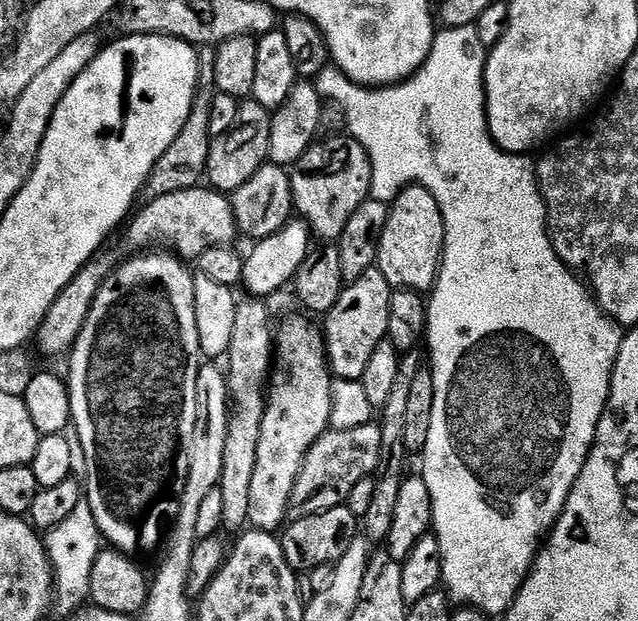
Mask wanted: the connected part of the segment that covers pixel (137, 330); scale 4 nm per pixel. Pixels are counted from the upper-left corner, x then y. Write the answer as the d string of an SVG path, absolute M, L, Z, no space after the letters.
M138 253L130 260L119 262L118 267L104 281L102 288L96 293L91 311L83 328L80 329L79 337L74 343L74 348L69 352L70 379L68 375L68 386L70 388L70 417L72 426L78 431L80 444L84 449L84 457L87 458L87 475L84 478L84 498L91 506L92 515L95 518L101 538L111 548L118 543L122 545L123 553L130 553L136 549L136 541L140 541L143 532L134 524L134 514L137 511L146 511L150 508L155 496L159 495L160 489L174 480L176 473L188 475L190 461L178 459L178 446L185 444L190 439L191 427L197 427L197 375L200 368L199 361L190 359L190 346L196 343L196 309L194 308L194 278L187 264L181 258L174 255L150 255L151 253Z

